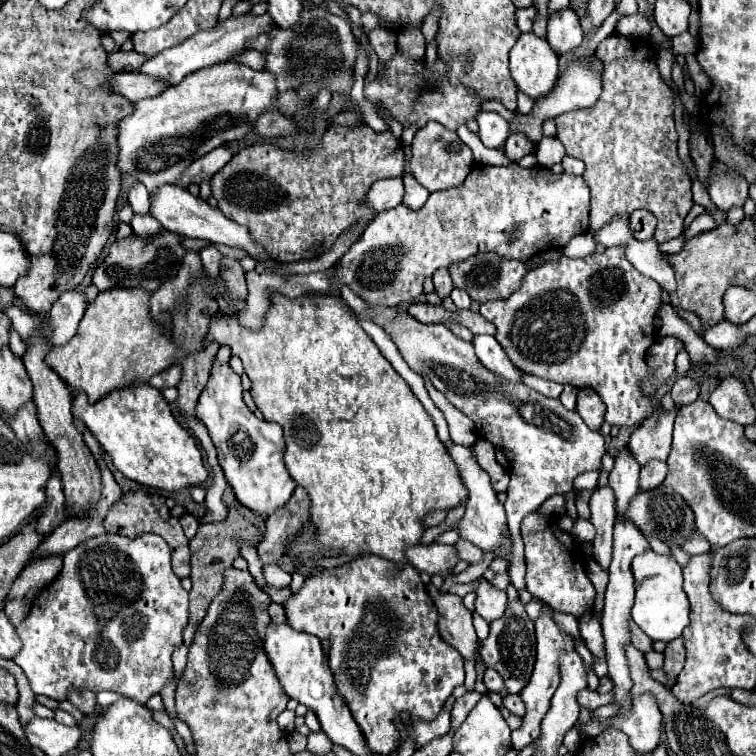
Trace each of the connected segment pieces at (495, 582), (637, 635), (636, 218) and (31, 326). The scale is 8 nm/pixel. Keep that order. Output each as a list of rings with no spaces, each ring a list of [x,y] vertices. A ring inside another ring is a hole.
[[[490,568],[484,572],[484,578],[486,578],[492,586],[496,586],[496,588],[500,588],[500,590],[504,590],[504,588],[508,586],[508,582],[510,582],[510,578],[508,578],[506,572],[504,572],[504,574],[496,574],[496,572],[492,572]]]
[[[631,618],[629,620],[629,625],[633,646],[643,653],[653,650],[653,641],[634,623]]]
[[[636,210],[630,214],[630,230],[632,230],[634,238],[638,238],[638,240],[650,238],[654,228],[656,228],[656,218],[648,210]]]
[[[6,306],[4,314],[12,320],[12,326],[18,330],[18,334],[22,336],[24,342],[28,342],[28,338],[32,336],[32,332],[36,328],[40,328],[40,324],[42,324],[42,320],[38,316],[28,314],[28,312],[20,310],[18,306]]]

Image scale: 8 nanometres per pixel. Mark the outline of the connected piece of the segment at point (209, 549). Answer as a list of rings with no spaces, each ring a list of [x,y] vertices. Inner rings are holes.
[[[236,508],[228,510],[226,520],[222,522],[212,522],[212,524],[202,524],[196,532],[196,536],[190,540],[190,564],[192,564],[192,590],[190,590],[190,618],[188,618],[188,626],[184,630],[184,644],[186,648],[192,646],[192,638],[196,628],[200,626],[200,622],[204,620],[204,614],[212,602],[212,598],[222,590],[224,586],[224,572],[228,568],[232,568],[232,562],[236,556],[240,556],[240,548],[244,544],[250,546],[258,546],[260,544],[260,530],[250,524],[246,518],[242,518],[238,514]]]

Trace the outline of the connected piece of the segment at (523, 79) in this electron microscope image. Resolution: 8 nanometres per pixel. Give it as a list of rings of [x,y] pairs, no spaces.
[[[526,32],[520,34],[510,50],[510,72],[516,86],[536,100],[538,96],[548,94],[556,84],[558,56],[544,38]]]

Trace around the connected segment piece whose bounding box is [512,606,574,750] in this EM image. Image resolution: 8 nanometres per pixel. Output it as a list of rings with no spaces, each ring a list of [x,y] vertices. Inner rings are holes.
[[[542,606],[542,612],[538,616],[538,620],[534,620],[534,626],[536,626],[536,648],[538,648],[538,654],[536,654],[536,664],[534,664],[534,672],[532,672],[532,678],[528,682],[528,686],[520,692],[520,698],[522,702],[526,704],[526,716],[524,716],[524,722],[518,730],[512,732],[512,746],[516,750],[522,750],[524,746],[532,744],[536,738],[540,738],[540,722],[550,706],[550,700],[552,700],[552,694],[556,692],[558,684],[560,684],[560,670],[558,670],[558,652],[560,650],[572,650],[574,648],[574,640],[570,638],[570,634],[566,634],[552,618],[552,608],[550,606]]]

